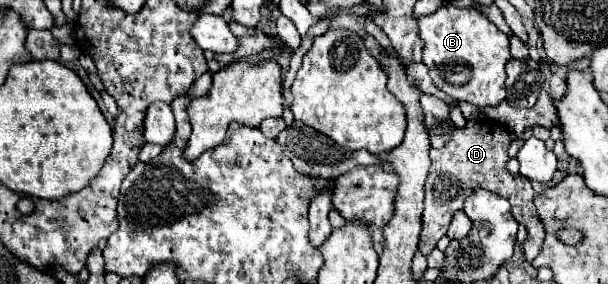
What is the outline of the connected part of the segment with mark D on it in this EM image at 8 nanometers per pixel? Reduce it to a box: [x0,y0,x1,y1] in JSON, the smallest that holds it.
[419,120,545,262]

